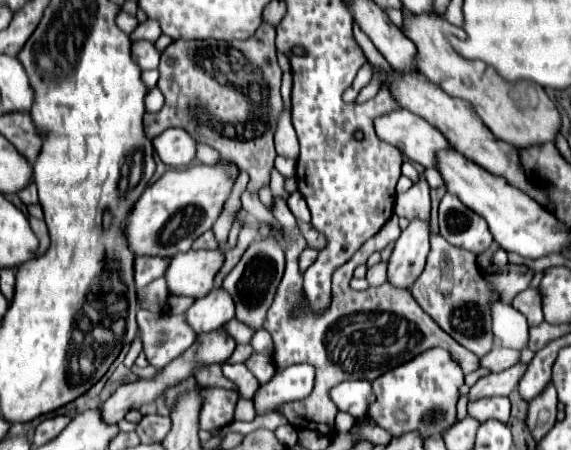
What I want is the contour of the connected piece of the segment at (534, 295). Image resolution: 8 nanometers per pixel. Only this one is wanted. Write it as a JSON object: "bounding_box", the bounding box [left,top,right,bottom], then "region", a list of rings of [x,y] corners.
{"bounding_box":[512,287,544,325],"region":[[[530,287],[526,291],[520,291],[512,299],[512,307],[518,309],[526,319],[528,325],[540,325],[544,323],[544,311],[542,311],[542,293],[538,287]]]}

